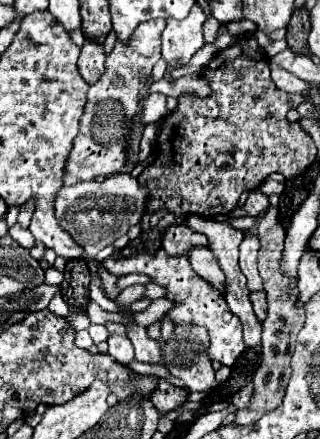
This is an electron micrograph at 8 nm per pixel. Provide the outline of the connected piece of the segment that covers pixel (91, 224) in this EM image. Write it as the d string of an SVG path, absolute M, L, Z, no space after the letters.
M128 173L110 175L106 181L86 181L72 187L62 187L54 197L54 213L58 225L90 255L96 257L100 249L126 235L132 225L138 225L146 211L148 191Z

